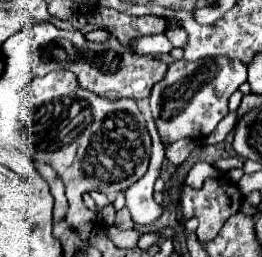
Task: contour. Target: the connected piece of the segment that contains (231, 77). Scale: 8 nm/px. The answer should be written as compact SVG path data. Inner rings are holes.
M202 58L198 62L178 60L168 66L166 76L152 88L150 110L162 144L182 138L204 138L228 114L228 100L246 82L246 64L230 58Z

